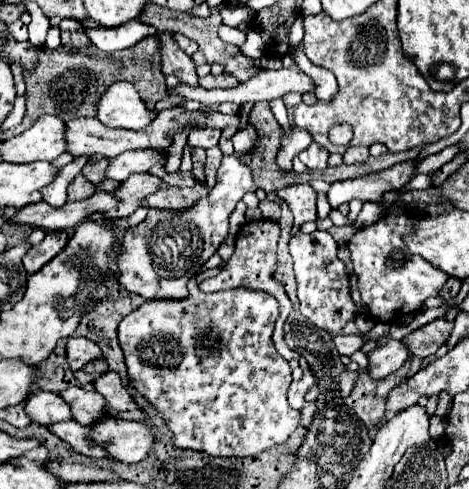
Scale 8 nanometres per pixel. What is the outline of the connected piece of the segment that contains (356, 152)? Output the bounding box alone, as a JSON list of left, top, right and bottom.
[343,148,371,164]

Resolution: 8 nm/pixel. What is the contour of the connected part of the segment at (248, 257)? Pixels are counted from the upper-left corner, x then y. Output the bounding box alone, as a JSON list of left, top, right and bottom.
[199,218,293,360]

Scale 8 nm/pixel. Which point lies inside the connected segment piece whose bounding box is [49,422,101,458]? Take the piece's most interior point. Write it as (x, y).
(76, 435)

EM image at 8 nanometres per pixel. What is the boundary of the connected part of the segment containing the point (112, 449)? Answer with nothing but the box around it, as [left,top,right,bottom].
[91,418,155,462]

